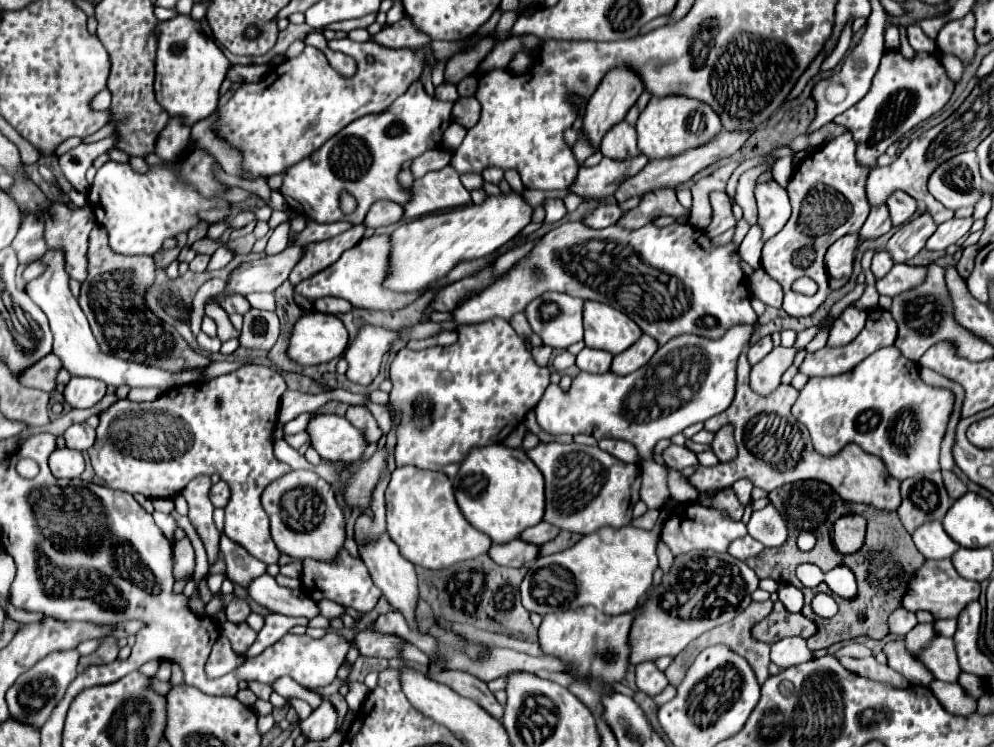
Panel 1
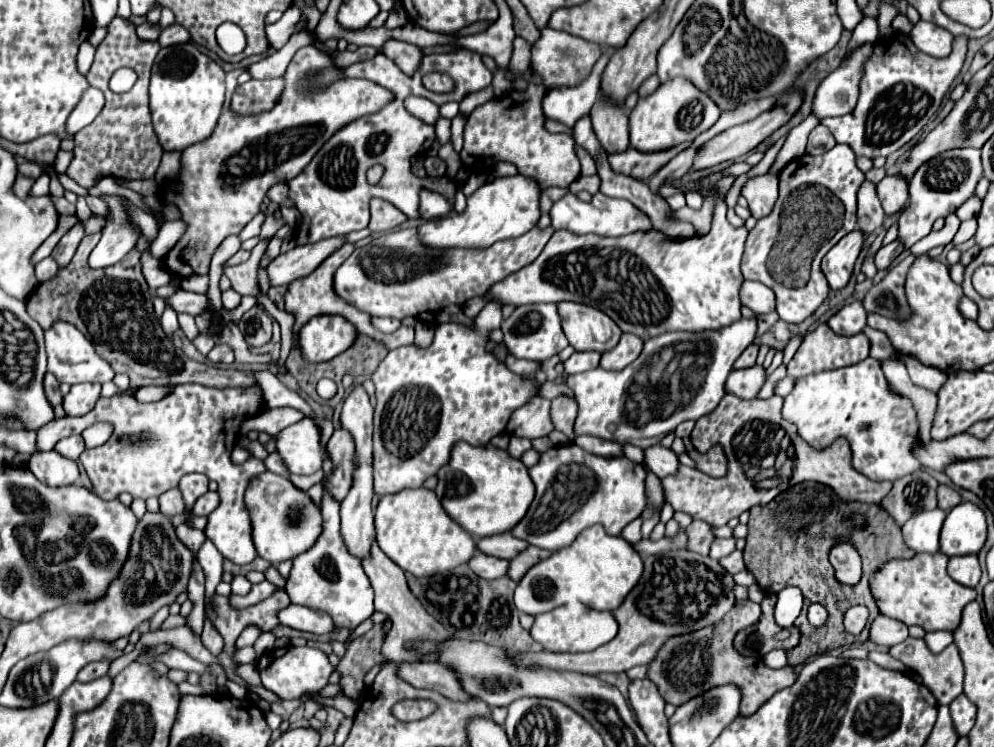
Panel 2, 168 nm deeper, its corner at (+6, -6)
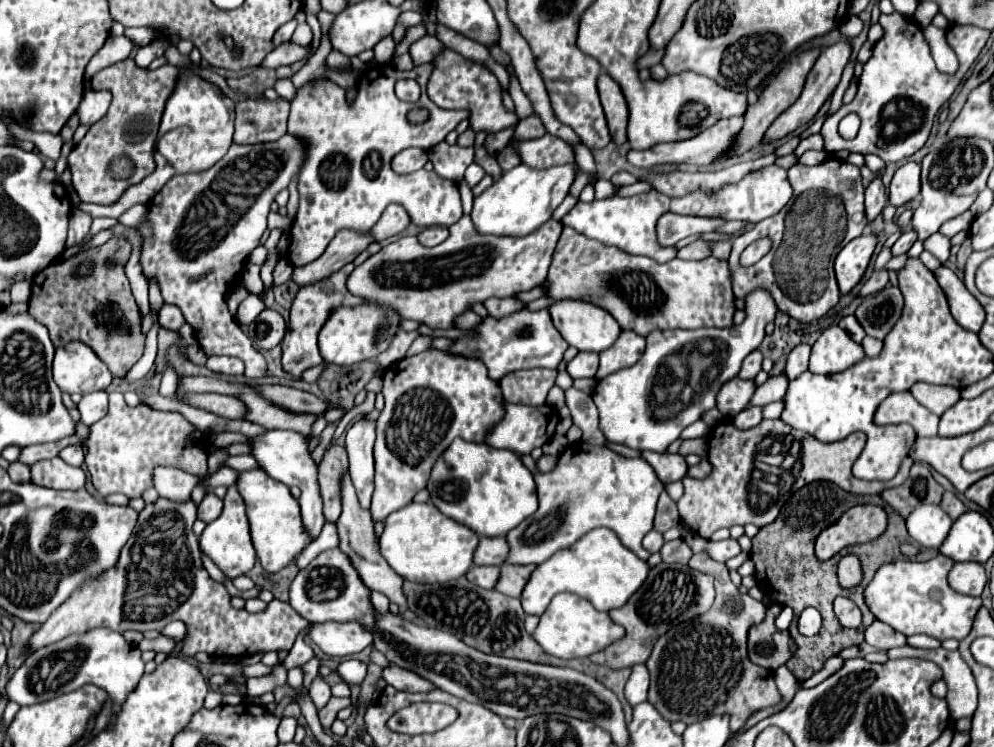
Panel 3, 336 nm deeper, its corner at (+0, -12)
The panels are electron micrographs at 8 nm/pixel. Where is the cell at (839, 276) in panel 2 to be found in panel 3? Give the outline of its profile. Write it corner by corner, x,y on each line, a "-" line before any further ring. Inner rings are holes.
873,233
861,235
853,239
851,243
847,243
837,255
835,275
837,275
837,283
843,295
849,293
865,275
865,269
875,251
875,245
877,245
877,237

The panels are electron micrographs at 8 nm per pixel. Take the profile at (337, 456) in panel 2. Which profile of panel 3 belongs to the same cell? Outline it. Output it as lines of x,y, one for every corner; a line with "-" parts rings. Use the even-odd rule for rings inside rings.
341,445
327,449
319,465
319,491
323,499
323,515
335,523
341,515
341,475
347,471
347,451

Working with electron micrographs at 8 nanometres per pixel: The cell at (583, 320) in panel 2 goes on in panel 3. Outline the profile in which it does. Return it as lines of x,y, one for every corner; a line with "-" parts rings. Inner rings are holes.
565,299
565,301
553,303
549,307
549,313
551,313
553,325
561,333
561,337
569,345
577,347
579,351
595,351
595,353
599,353
599,351
611,347
615,343
615,339
619,337
619,333
621,333
621,327
619,327
619,323
615,323
611,313
603,311
601,307
595,307
593,303
583,303
579,299

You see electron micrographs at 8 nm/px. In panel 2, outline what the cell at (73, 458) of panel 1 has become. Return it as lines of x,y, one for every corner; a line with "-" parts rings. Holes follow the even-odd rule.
43,451
31,455
27,467
45,485
73,485
79,479
77,463
59,455
57,451

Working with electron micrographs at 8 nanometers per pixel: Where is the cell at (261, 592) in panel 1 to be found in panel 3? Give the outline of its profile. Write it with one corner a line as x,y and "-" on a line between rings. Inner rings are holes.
315,623
309,637
331,657
349,657
373,645
373,635
359,623

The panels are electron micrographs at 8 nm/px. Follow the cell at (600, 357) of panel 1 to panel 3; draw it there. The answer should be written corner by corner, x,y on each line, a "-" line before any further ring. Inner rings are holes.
579,351
577,357
567,363
567,373
573,379
579,379
579,377
595,377
597,367
599,367
599,355
597,353

